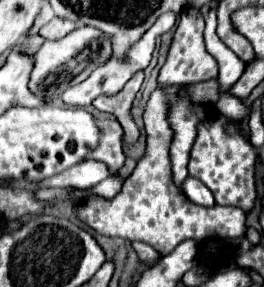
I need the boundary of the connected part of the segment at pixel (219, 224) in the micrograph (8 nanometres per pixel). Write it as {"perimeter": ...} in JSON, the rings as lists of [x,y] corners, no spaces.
{"perimeter":[[[154,90],[144,112],[146,132],[148,132],[148,148],[146,154],[136,164],[134,172],[126,178],[122,190],[114,198],[88,196],[82,204],[74,206],[74,214],[80,222],[90,226],[102,236],[118,236],[130,242],[144,240],[160,254],[170,254],[170,248],[176,248],[182,240],[194,238],[204,240],[206,236],[214,238],[240,238],[246,228],[246,214],[236,206],[214,206],[204,208],[186,200],[172,182],[170,156],[168,146],[172,140],[172,128],[166,120],[166,96],[160,90]]]}

